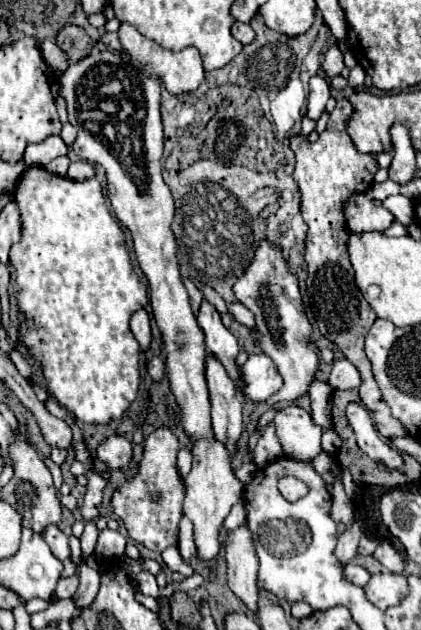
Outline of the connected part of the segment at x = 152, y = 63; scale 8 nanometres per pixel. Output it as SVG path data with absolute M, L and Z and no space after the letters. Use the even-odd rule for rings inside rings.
M122 23L120 25L120 41L122 41L122 47L126 49L126 53L140 61L140 65L150 73L150 75L158 75L160 79L164 79L166 83L166 89L174 95L180 95L180 93L190 93L194 89L198 89L198 85L204 81L204 67L202 67L202 57L198 53L196 47L186 47L184 51L168 51L160 45L156 45L152 39L144 37L138 33L136 27L128 25L128 23Z

